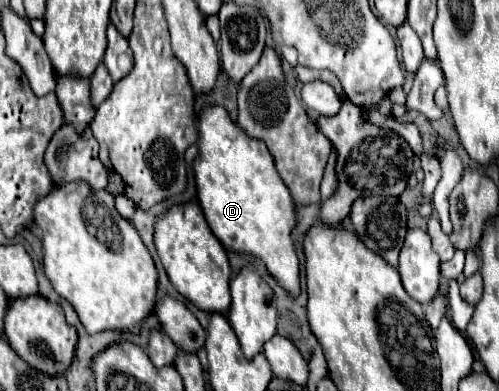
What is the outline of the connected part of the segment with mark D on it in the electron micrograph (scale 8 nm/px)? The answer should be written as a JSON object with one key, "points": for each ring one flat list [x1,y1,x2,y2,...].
{"points":[[205,106,199,116,199,156,195,158,195,178,197,178,197,198,201,202,203,214,219,238,219,242,239,254,249,254,259,258,267,272,277,280,277,284,287,290,291,296,299,296,299,258,295,252,295,244,291,238,291,230,295,226,295,204,289,196,289,188,275,170,273,156,265,148,265,142,253,140,245,136,245,132,229,118,227,110,221,106]]}

